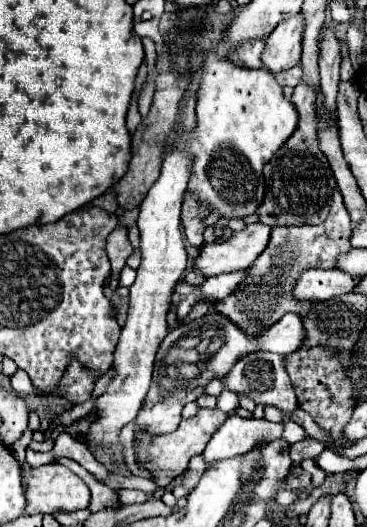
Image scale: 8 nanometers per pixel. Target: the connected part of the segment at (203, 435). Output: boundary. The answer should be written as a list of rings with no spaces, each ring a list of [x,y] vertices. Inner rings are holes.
[[[200,408],[198,410],[198,416],[192,418],[192,420],[182,420],[180,426],[172,432],[172,434],[164,434],[164,436],[154,436],[154,440],[150,442],[150,460],[146,464],[140,464],[140,468],[148,470],[152,474],[152,480],[160,486],[160,488],[166,488],[174,478],[182,476],[186,470],[188,470],[188,462],[192,456],[196,454],[202,454],[208,440],[212,438],[212,434],[216,432],[216,428],[228,418],[226,412],[220,412],[218,408],[216,410],[206,410],[206,408]]]

